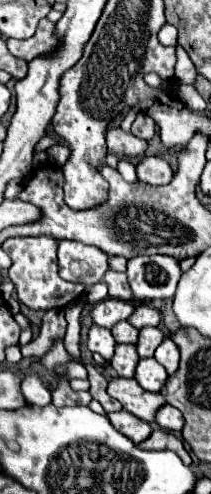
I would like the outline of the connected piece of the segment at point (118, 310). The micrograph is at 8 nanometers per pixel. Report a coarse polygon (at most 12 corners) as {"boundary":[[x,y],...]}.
{"boundary":[[103,299],[91,311],[93,323],[111,329],[133,313],[121,299]]}

